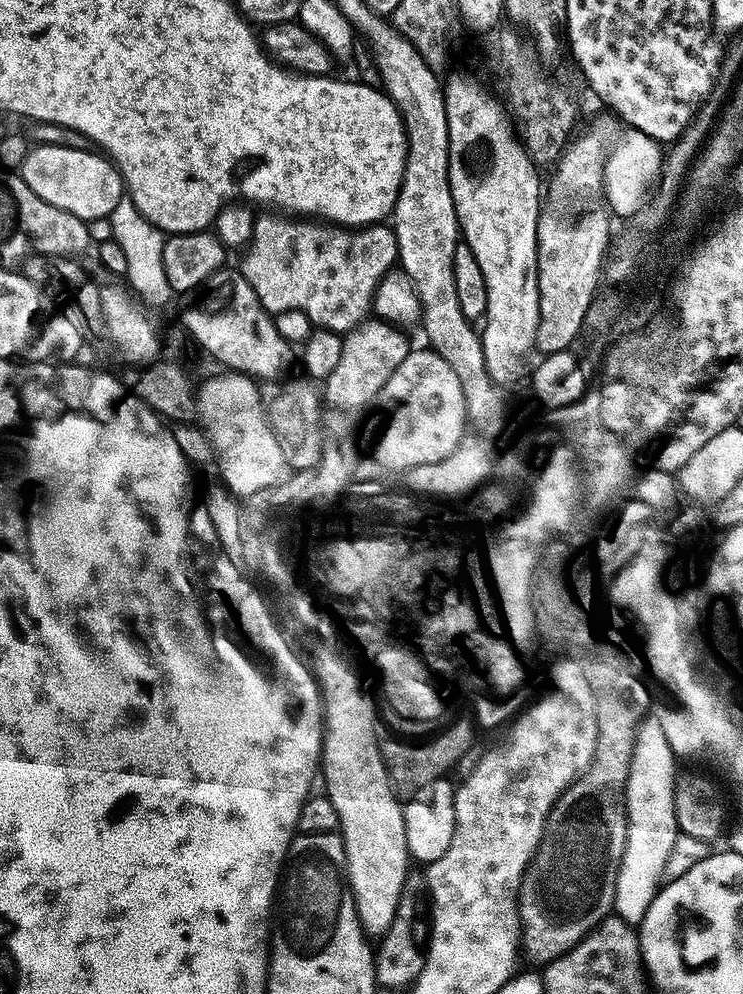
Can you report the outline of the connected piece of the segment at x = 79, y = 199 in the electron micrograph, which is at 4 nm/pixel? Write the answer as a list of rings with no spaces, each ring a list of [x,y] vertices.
[[[41,146],[29,151],[22,169],[23,187],[28,188],[38,198],[42,198],[42,202],[58,210],[66,210],[79,220],[89,222],[109,219],[118,209],[119,204],[126,199],[124,177],[111,159],[95,151],[92,151],[93,153],[88,151],[84,148]]]

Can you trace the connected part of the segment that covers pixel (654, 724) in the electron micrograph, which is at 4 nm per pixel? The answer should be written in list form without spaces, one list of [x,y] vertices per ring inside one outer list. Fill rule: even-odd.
[[[654,716],[645,719],[637,731],[626,783],[625,804],[630,826],[622,869],[618,872],[615,909],[619,919],[633,926],[643,923],[654,898],[663,887],[668,862],[680,839],[675,763],[674,752],[664,736],[662,720],[654,719]]]

